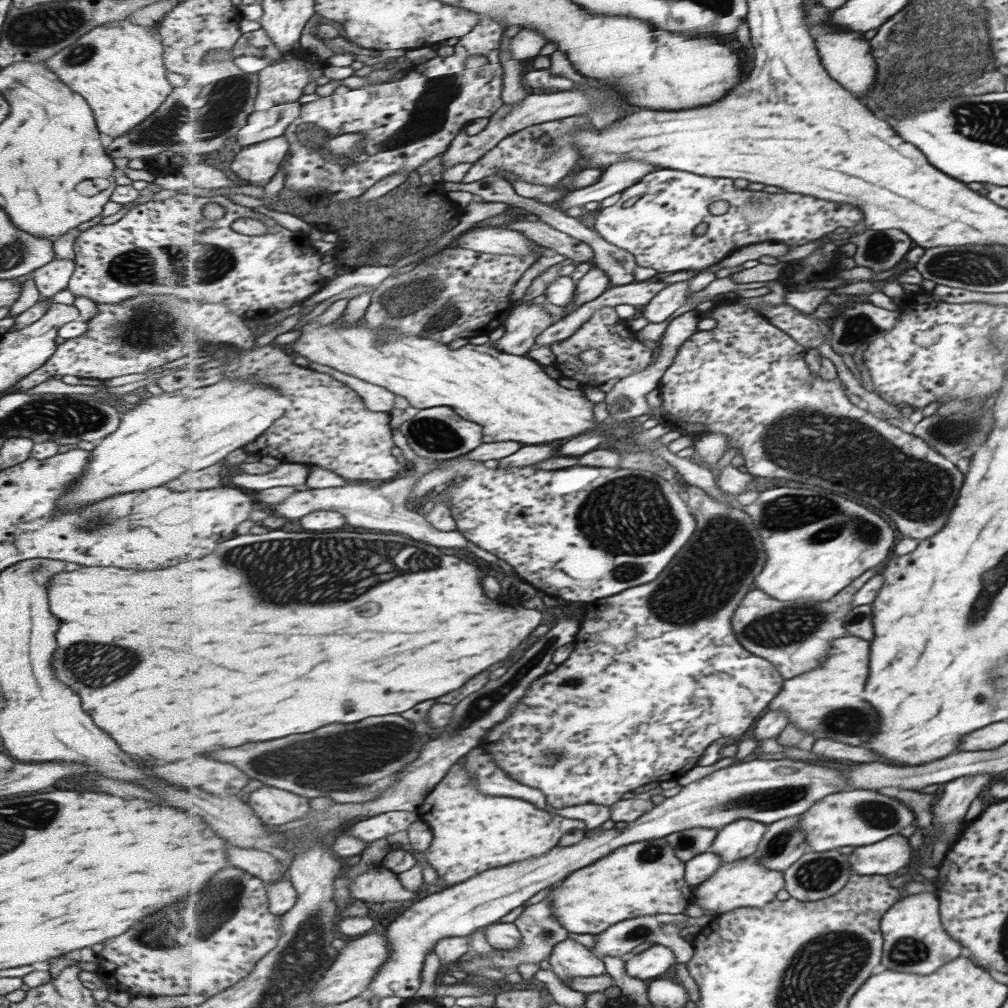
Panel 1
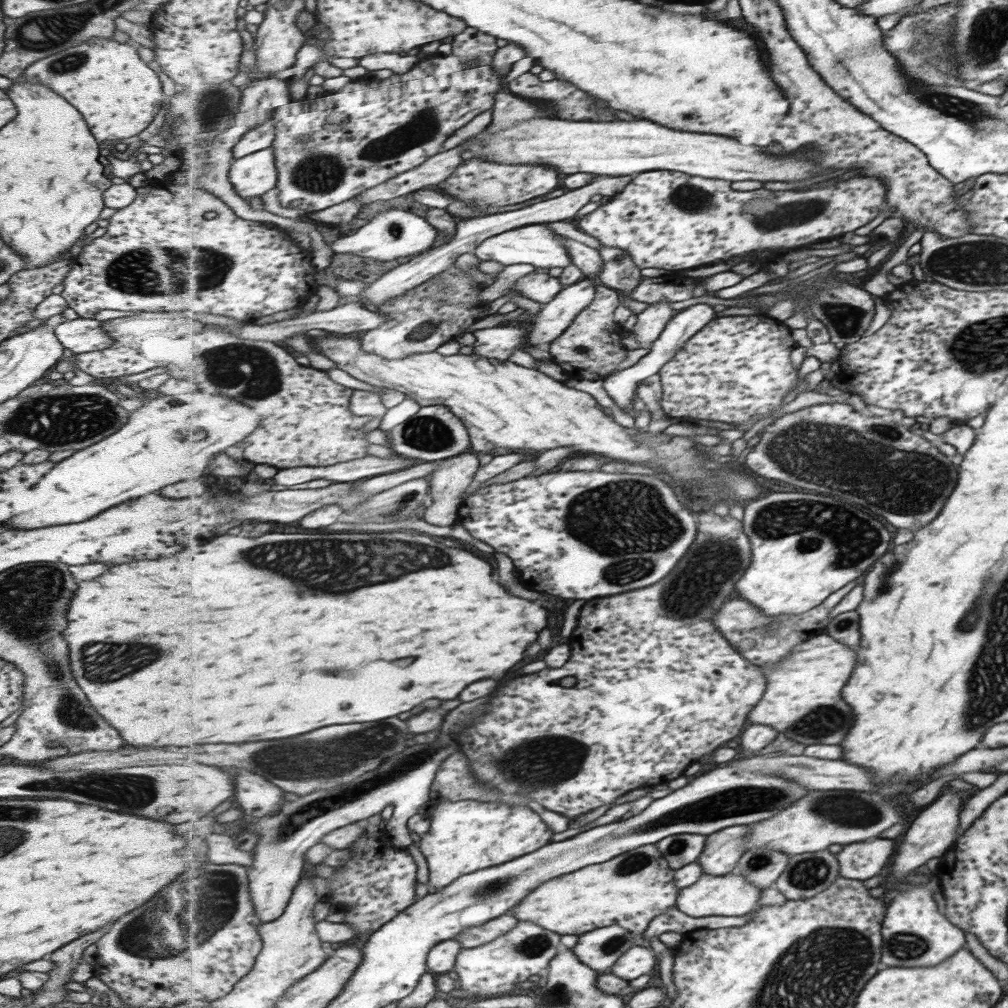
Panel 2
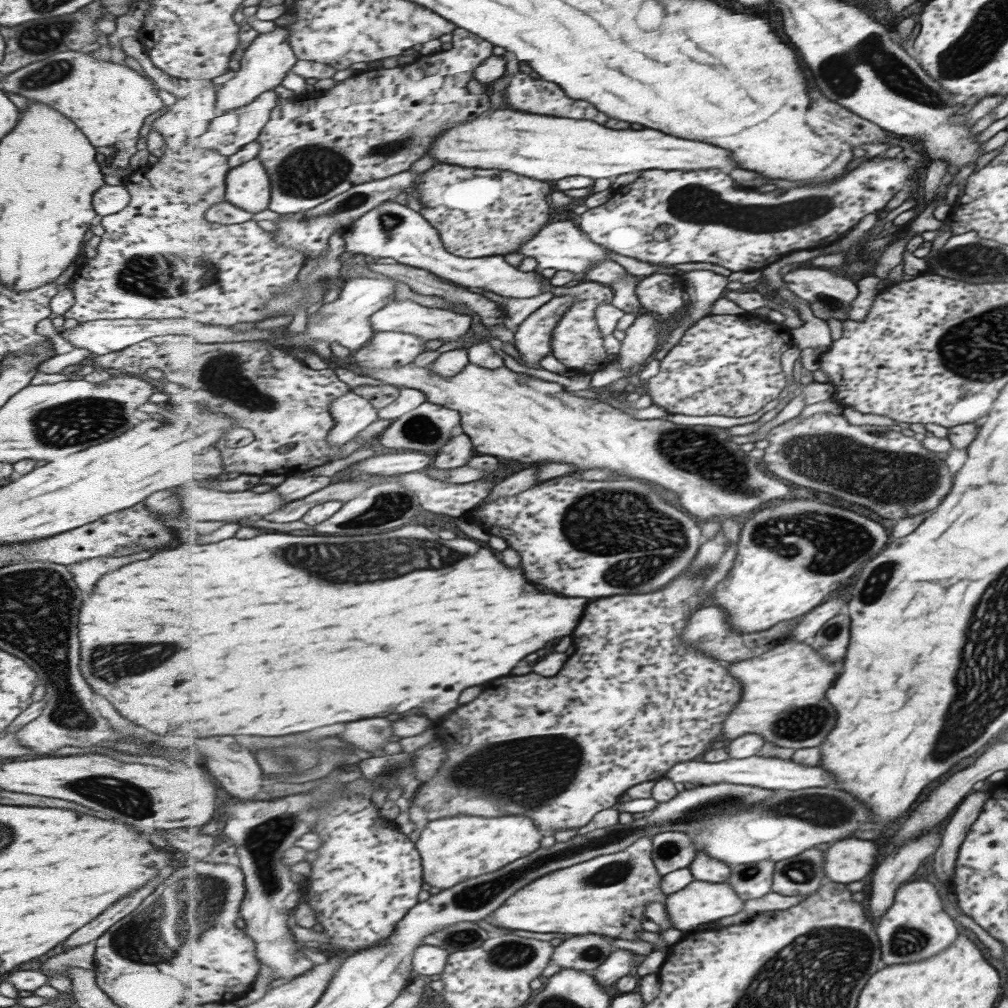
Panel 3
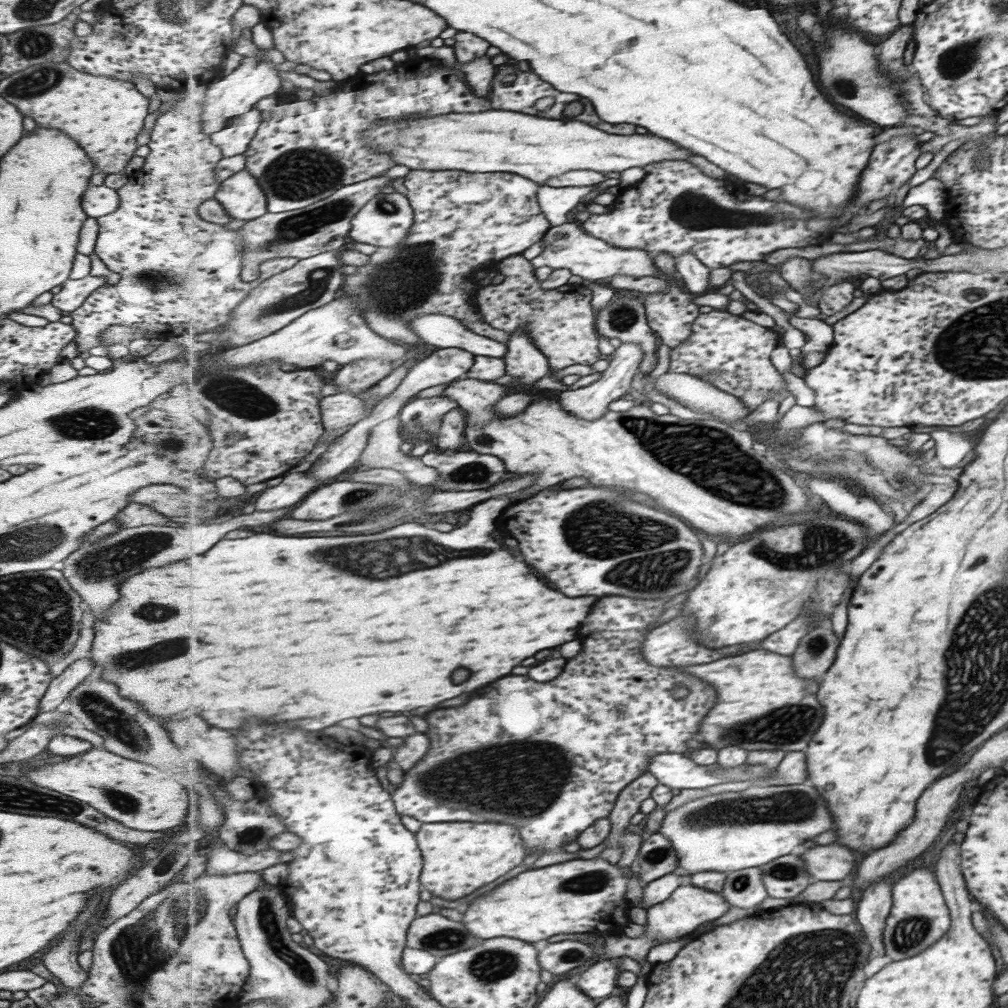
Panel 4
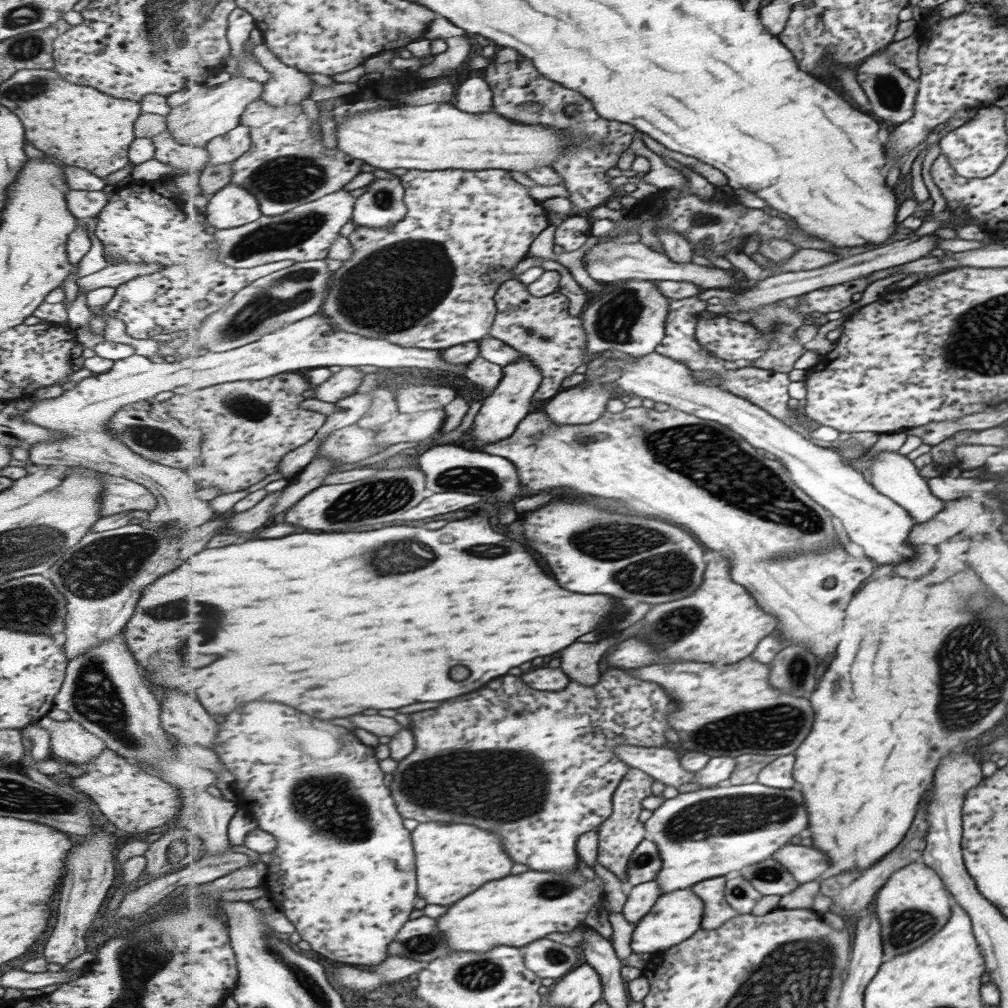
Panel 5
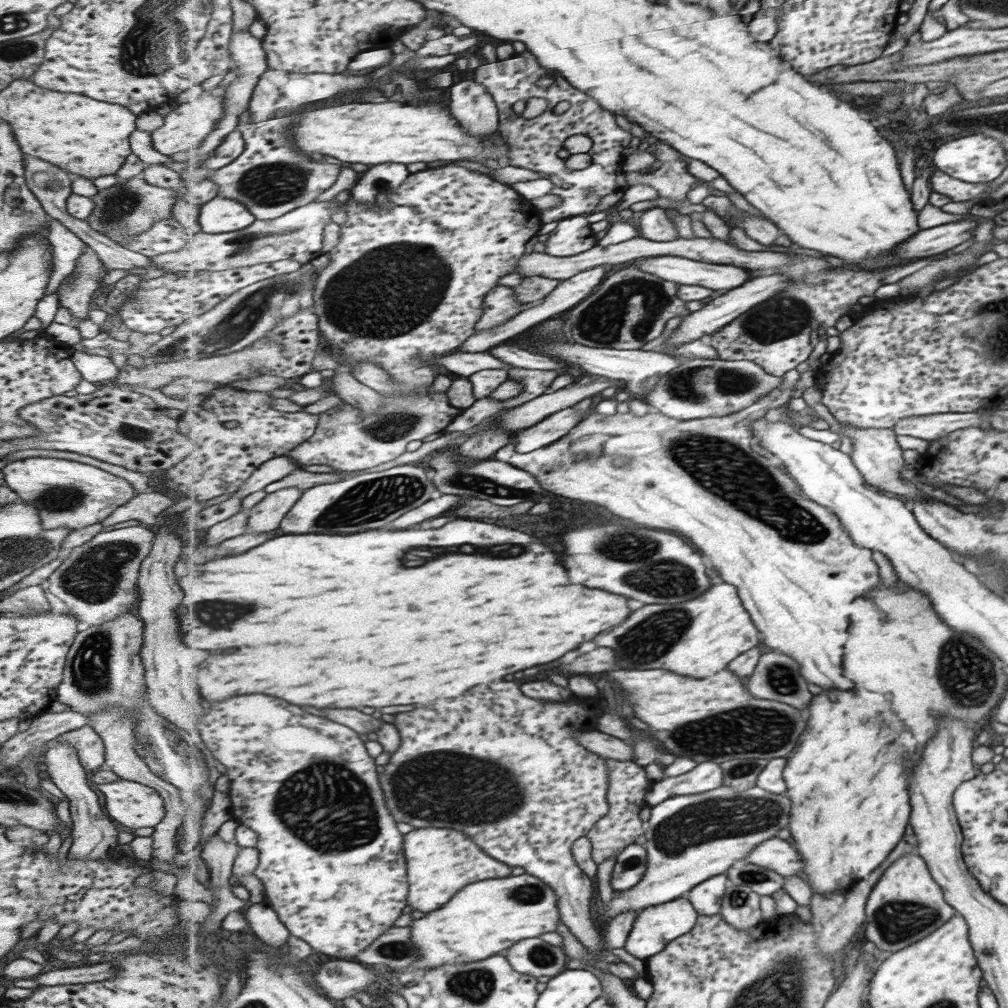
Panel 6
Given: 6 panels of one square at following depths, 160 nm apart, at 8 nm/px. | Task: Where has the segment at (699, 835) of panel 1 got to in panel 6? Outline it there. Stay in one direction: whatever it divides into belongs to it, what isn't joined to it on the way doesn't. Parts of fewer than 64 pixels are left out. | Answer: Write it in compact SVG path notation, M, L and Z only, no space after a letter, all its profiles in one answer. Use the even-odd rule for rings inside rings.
M631 844L615 859L611 873L611 888L625 891L637 886L648 867L648 850L644 845Z

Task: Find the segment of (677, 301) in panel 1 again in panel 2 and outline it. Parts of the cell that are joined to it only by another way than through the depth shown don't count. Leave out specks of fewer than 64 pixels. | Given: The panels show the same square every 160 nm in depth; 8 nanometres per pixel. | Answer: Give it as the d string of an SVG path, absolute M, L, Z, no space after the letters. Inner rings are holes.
M669 302L649 305L646 311L639 313L637 324L632 332L637 336L640 347L651 347L675 315L673 304Z

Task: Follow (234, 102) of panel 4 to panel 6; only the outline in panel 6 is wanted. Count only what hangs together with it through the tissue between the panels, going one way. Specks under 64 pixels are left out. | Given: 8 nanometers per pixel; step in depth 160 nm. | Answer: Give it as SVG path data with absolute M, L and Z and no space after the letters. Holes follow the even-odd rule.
M217 83L206 86L203 94L197 100L189 98L183 104L172 104L164 116L163 124L150 132L153 150L165 156L187 152L191 148L197 150L202 146L202 142L218 127L219 121L226 117L226 100L225 92Z

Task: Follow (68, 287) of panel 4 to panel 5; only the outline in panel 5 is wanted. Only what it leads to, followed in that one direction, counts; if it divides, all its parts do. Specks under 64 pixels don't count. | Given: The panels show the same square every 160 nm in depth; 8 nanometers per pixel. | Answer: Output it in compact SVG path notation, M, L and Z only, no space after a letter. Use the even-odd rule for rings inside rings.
M119 263L106 266L97 272L82 276L77 279L77 289L87 294L95 288L107 287L117 288L125 284L127 280L135 276L145 276L158 271L162 267L159 263Z

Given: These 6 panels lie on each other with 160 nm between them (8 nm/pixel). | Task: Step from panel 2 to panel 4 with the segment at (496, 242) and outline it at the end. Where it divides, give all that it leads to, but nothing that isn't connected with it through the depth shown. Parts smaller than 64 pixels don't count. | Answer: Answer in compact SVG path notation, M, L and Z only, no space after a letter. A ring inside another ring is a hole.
M567 222L557 227L552 226L550 231L546 233L543 243L546 245L544 251L538 257L529 261L535 268L541 268L541 266L549 266L552 269L567 268L571 270L574 276L580 276L582 279L604 280L608 283L617 275L666 276L655 263L655 257L647 253L647 250L623 249L609 245L605 240L587 233L578 222Z

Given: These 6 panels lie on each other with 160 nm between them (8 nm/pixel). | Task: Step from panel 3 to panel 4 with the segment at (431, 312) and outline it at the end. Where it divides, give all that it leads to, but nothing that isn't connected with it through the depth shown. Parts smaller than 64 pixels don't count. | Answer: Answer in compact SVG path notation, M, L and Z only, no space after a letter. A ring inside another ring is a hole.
M426 314L410 322L410 328L424 340L426 346L462 348L476 356L505 358L508 345L469 330L454 316Z

